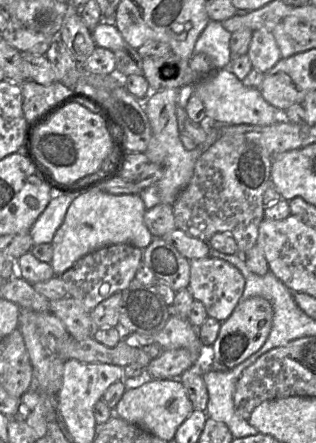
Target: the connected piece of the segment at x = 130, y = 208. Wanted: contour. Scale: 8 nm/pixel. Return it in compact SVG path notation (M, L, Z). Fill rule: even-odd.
M96 188L77 195L51 242L55 275L61 276L84 255L107 245L125 243L145 249L154 238L144 222L145 211L139 194L110 194Z

